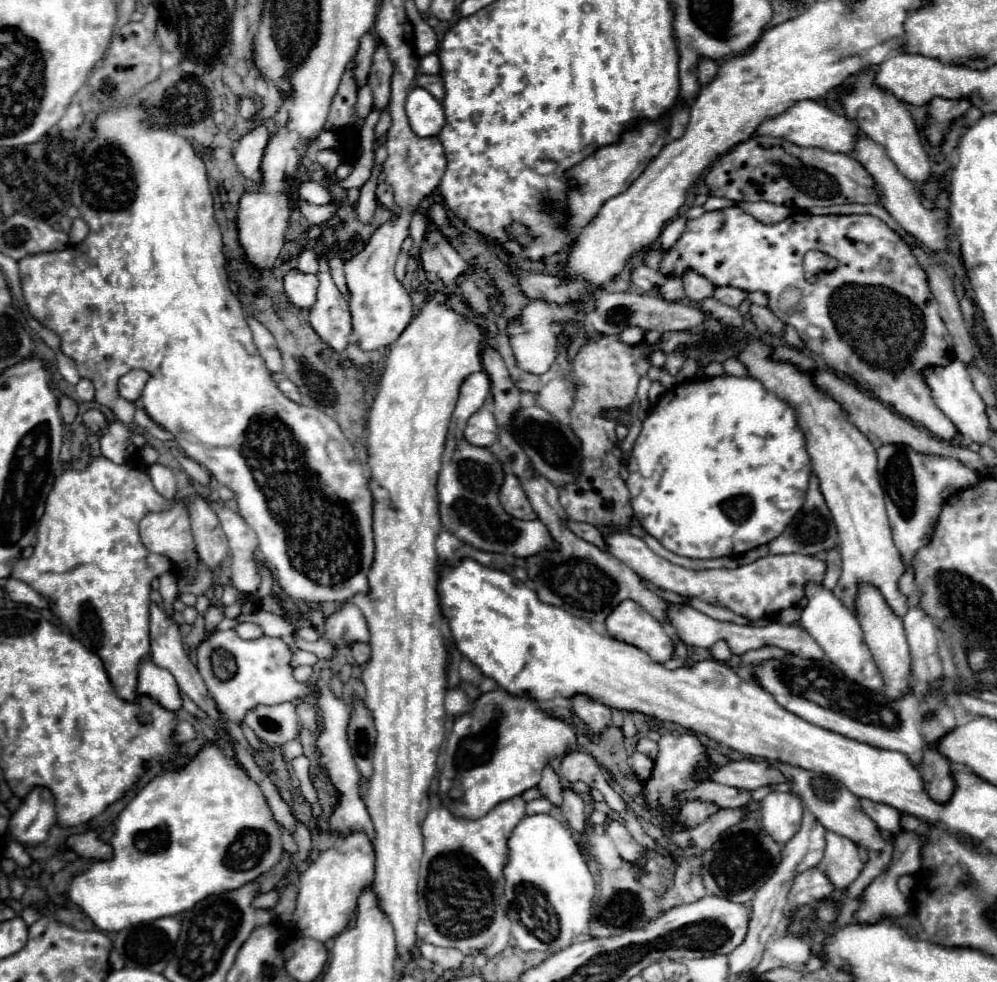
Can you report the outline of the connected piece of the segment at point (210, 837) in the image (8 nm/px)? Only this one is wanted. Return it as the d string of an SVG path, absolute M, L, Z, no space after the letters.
M215 744L199 750L199 754L181 770L171 770L171 772L163 772L157 778L153 778L147 786L143 786L133 800L119 812L119 816L115 818L113 824L113 834L109 838L109 844L113 848L113 856L109 860L95 860L85 872L81 872L79 876L75 876L71 880L69 892L67 896L93 920L93 924L103 930L103 932L119 932L127 926L135 926L139 922L151 922L163 916L175 916L179 912L185 912L189 908L193 908L199 900L211 896L211 894L221 894L221 892L229 892L235 890L239 886L243 886L245 882L251 882L255 878L259 878L263 872L267 872L269 868L273 868L283 852L281 846L281 832L279 832L279 824L275 822L271 810L263 810L263 800L265 796L261 794L259 786L247 776L247 772L237 764L237 760L227 758Z

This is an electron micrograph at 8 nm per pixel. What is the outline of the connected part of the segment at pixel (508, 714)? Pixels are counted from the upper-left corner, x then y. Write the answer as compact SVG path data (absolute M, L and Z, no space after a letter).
M491 690L481 694L473 702L473 710L465 712L455 718L451 736L445 746L445 754L441 760L441 772L439 772L439 794L445 798L447 794L457 800L455 812L465 818L481 818L485 816L495 804L509 800L513 796L523 794L525 790L537 786L541 780L541 772L547 764L551 764L555 758L565 756L565 750L569 750L577 742L577 732L571 722L549 714L541 706L535 704L535 700L527 694L515 696L507 690Z

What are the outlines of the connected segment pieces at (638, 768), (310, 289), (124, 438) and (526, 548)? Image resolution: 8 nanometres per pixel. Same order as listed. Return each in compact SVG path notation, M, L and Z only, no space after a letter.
M635 752L635 754L631 756L631 768L633 768L635 776L637 776L639 780L643 780L643 782L645 782L645 780L651 776L651 770L653 770L653 760L651 760L649 756L645 756L645 754Z
M293 268L285 274L283 282L285 282L285 294L289 296L291 304L299 306L301 310L311 310L319 288L317 274L303 274Z
M117 420L109 422L107 428L103 430L103 436L101 436L101 452L103 452L103 456L107 456L109 460L113 460L117 464L127 462L129 436L131 436L131 432L121 422L117 422Z
M483 370L467 376L461 384L459 400L451 418L449 436L447 436L447 444L443 452L443 466L437 480L439 514L447 530L455 534L459 540L487 552L507 552L507 554L525 558L525 556L537 554L543 548L553 548L555 542L551 540L543 522L517 520L517 518L511 518L501 508L497 498L497 490L505 476L501 462L487 448L477 448L463 440L463 430L467 420L483 406L489 390L491 390L491 378L487 378L487 372Z

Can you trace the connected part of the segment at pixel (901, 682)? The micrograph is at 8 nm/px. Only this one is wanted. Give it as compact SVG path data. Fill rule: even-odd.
M861 582L857 586L857 600L855 600L855 614L857 620L863 628L865 634L865 644L869 646L877 668L883 672L885 678L885 692L889 698L901 698L905 694L909 694L909 678L911 678L911 656L909 656L909 646L905 640L905 630L903 630L903 618L899 618L891 606L887 604L887 600L883 598L883 594L879 592L879 588L871 586L869 582Z

